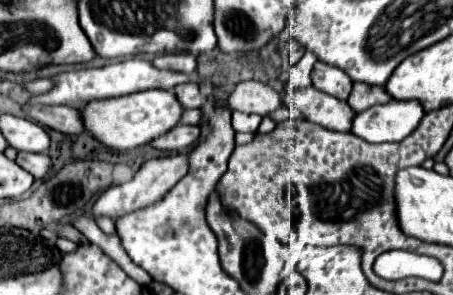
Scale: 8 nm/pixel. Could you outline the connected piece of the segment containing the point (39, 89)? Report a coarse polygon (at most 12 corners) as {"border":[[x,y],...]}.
{"border":[[34,78],[24,82],[32,94],[44,94],[52,88],[48,78]]}

